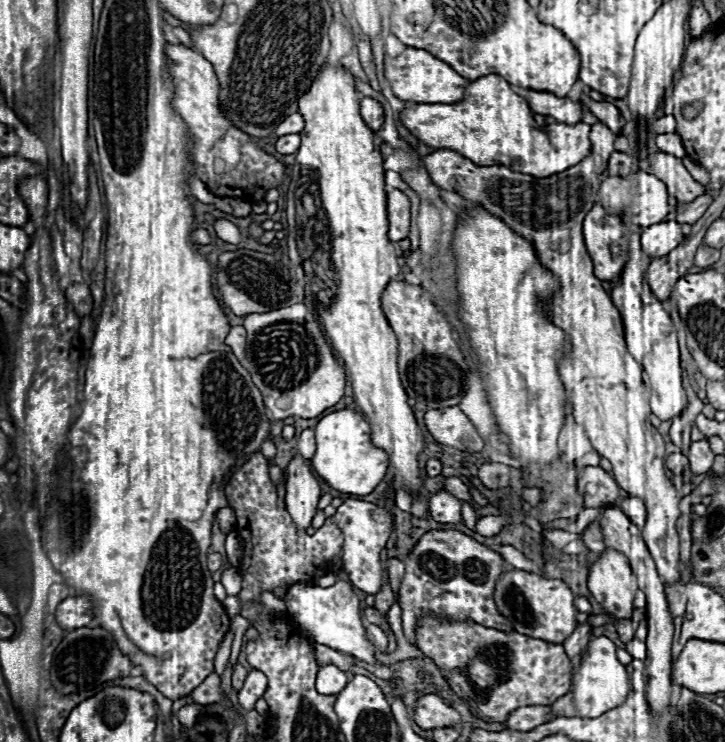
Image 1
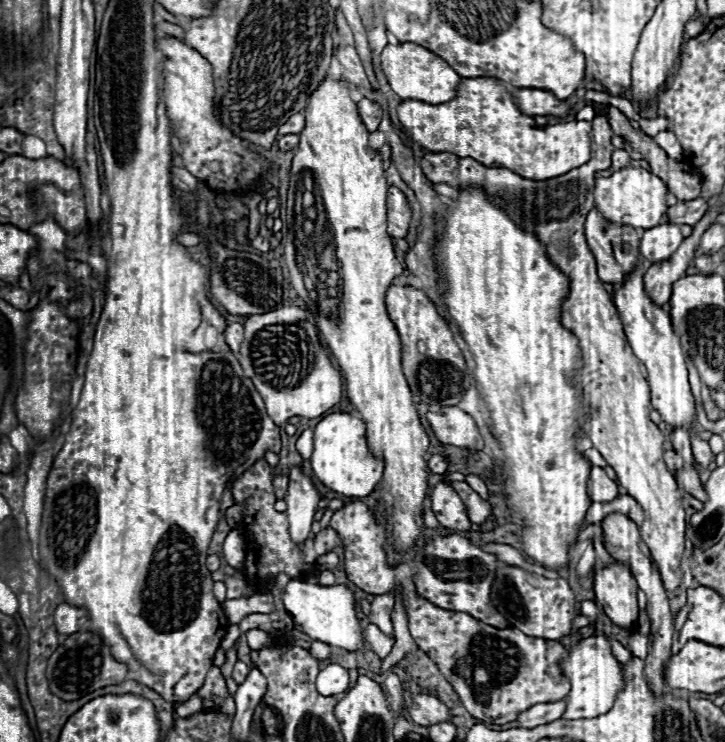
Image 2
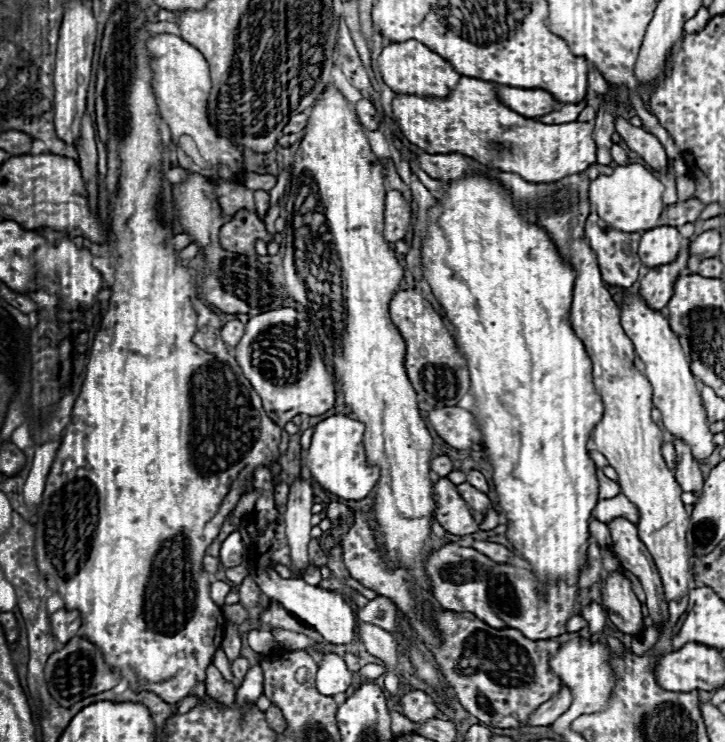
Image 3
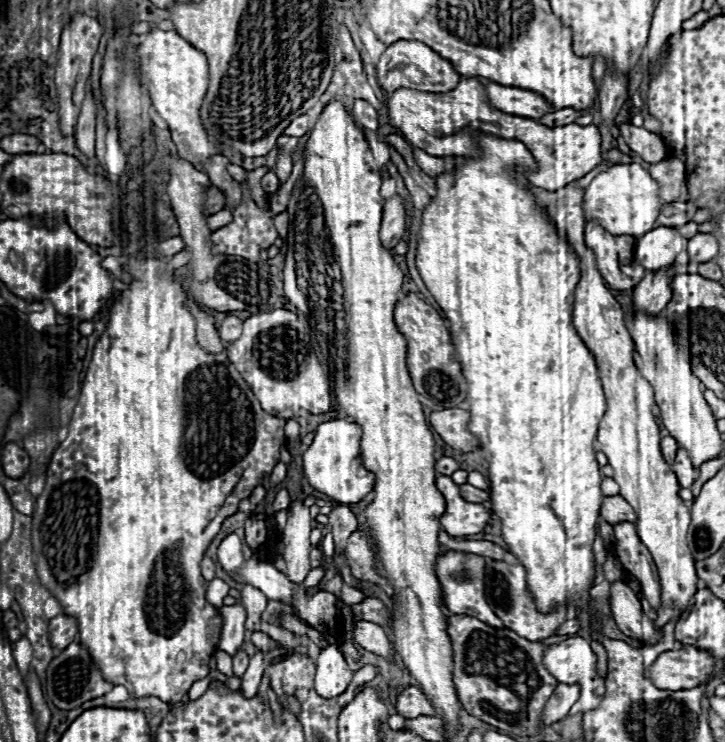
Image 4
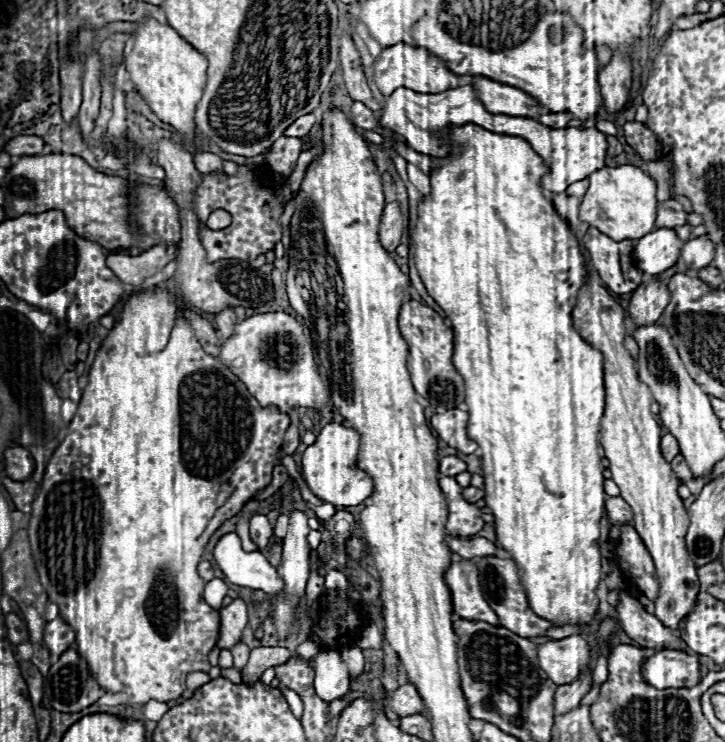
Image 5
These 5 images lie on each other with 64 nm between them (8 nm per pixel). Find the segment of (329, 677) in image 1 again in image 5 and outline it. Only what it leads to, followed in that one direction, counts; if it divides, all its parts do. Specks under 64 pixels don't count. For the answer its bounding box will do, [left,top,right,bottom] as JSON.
[314,650,350,702]

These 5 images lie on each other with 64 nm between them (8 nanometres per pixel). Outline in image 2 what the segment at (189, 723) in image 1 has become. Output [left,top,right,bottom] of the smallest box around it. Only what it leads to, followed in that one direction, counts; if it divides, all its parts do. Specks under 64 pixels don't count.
[175,694,202,718]

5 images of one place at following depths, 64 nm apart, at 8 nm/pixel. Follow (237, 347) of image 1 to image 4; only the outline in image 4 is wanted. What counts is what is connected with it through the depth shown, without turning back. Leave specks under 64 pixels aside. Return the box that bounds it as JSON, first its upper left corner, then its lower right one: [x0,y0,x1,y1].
[218,314,242,342]

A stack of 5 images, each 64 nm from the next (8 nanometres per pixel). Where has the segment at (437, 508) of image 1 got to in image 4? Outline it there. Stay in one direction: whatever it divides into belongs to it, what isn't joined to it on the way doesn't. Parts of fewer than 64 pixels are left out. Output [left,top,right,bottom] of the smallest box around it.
[436,476,490,536]

